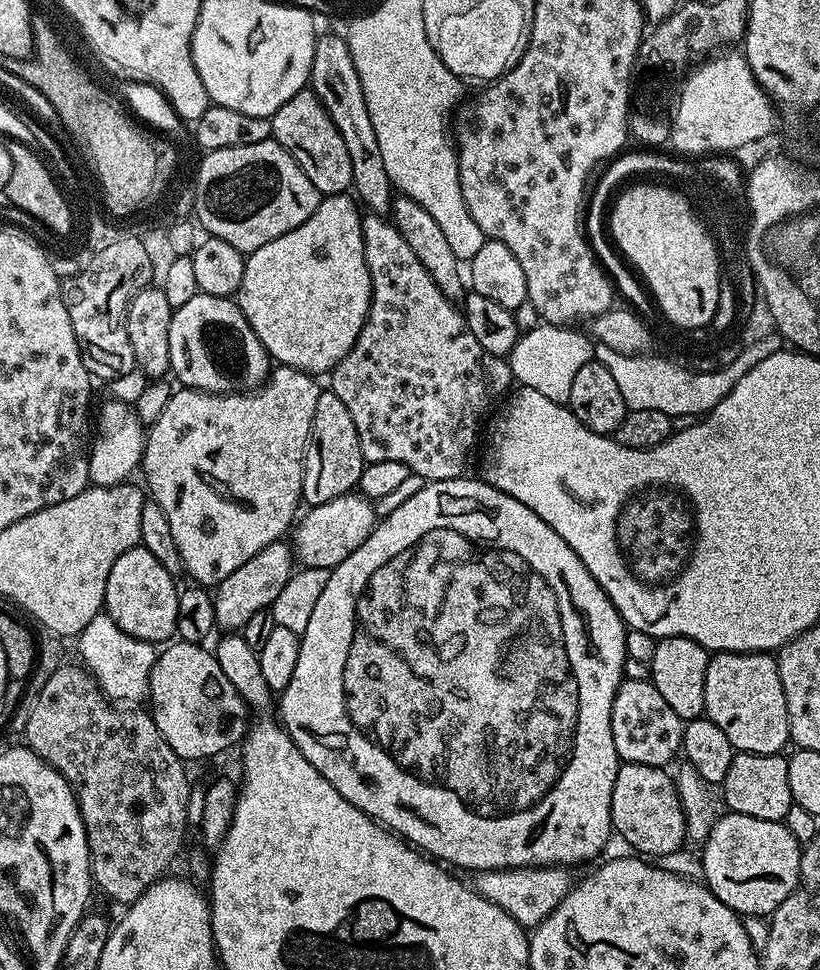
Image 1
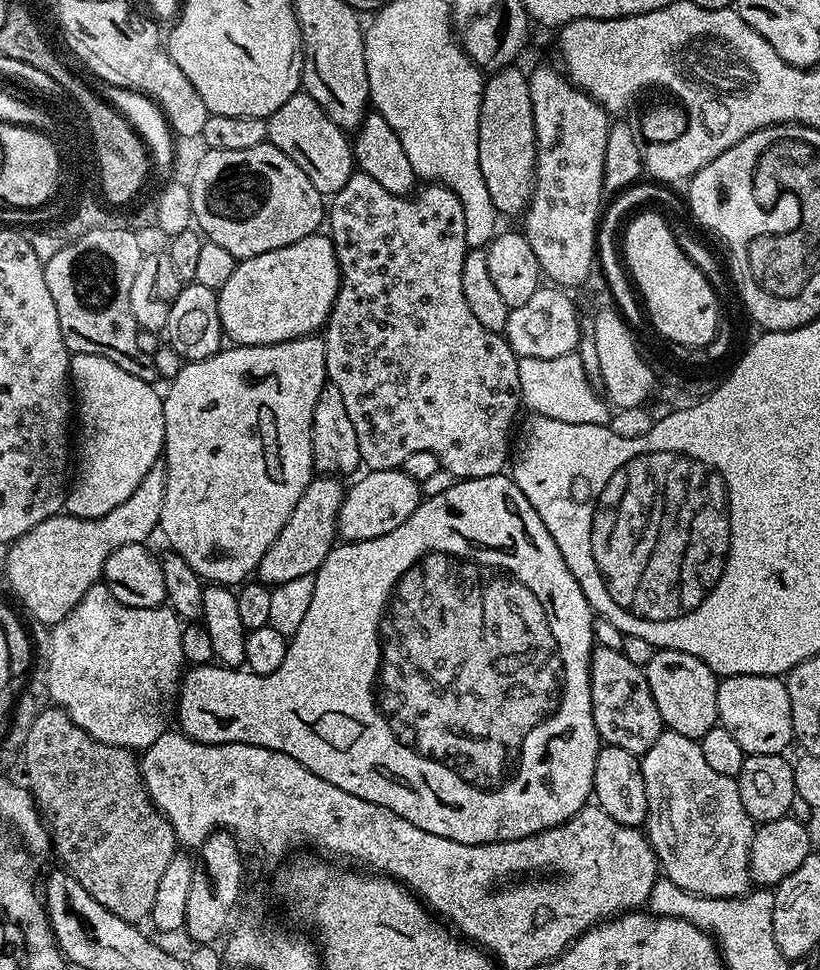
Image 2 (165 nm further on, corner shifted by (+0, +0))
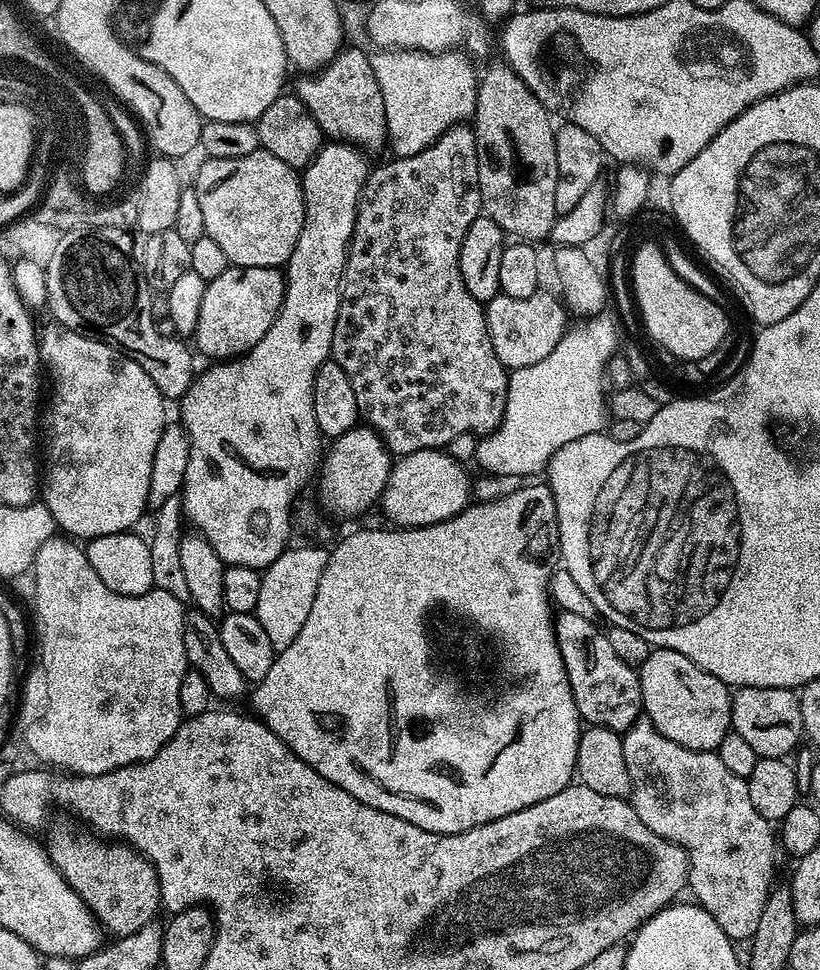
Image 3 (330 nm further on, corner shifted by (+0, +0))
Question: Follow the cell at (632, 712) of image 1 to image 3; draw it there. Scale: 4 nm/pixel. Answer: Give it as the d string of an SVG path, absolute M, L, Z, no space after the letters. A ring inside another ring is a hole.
M557 611L554 616L554 627L556 630L556 641L558 642L558 650L562 654L562 666L566 666L566 678L570 682L570 694L574 696L574 706L578 710L581 721L585 725L594 727L594 728L605 728L606 730L614 730L618 733L625 733L628 730L628 727L634 723L635 720L641 719L642 709L644 703L642 702L642 690L640 689L640 678L637 672L637 669L631 664L622 662L622 658L618 658L618 653L610 647L610 638L608 637L607 631L602 627L599 628L599 623L587 620L582 618L581 615L570 614L563 611Z

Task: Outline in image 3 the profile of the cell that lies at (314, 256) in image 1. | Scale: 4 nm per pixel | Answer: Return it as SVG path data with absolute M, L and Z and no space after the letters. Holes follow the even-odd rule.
M229 266L218 278L207 281L202 294L202 310L198 314L198 326L194 333L197 353L209 356L209 361L223 362L244 355L270 330L274 318L284 301L286 276L280 268L238 268Z

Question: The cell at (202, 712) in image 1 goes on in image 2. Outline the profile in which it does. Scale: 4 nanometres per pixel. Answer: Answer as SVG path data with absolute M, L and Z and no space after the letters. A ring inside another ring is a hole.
M501 474L487 476L486 478L474 478L473 480L456 480L442 494L421 499L420 504L398 526L398 530L390 530L390 534L382 534L378 538L369 540L353 540L351 542L337 543L326 554L326 562L315 572L314 598L310 598L310 606L306 609L306 615L302 617L302 626L288 640L286 658L274 674L257 676L255 672L237 670L227 667L219 662L211 664L197 664L185 671L180 681L180 695L176 698L175 719L180 719L179 731L189 736L191 740L197 740L203 744L253 744L259 748L278 750L282 754L290 754L294 762L302 762L306 770L318 774L318 778L326 778L330 786L338 786L338 790L346 790L346 794L354 794L354 798L362 798L366 802L374 802L374 806L386 806L386 810L394 810L398 818L406 818L406 822L414 822L418 830L427 830L429 834L438 834L438 838L450 838L454 842L463 844L493 844L494 842L510 842L518 838L530 838L534 834L546 831L547 828L556 828L559 824L565 824L578 810L582 810L593 799L594 793L594 764L602 747L602 741L598 730L594 726L594 710L590 698L590 674L592 673L592 649L597 643L593 628L594 613L588 605L586 594L582 594L582 586L570 574L570 566L566 566L564 556L558 550L550 530L538 518L534 506L518 490L518 486L512 481L511 475Z

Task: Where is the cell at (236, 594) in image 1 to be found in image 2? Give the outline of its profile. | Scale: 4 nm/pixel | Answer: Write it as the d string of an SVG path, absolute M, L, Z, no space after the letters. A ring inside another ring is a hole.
M320 474L308 483L302 498L298 498L298 506L294 506L290 518L286 518L286 526L282 526L270 550L262 554L262 562L255 571L259 583L275 586L290 582L290 578L310 576L319 570L322 562L326 562L326 554L330 554L338 540L336 523L346 491L345 485L340 485L336 480L339 479Z

